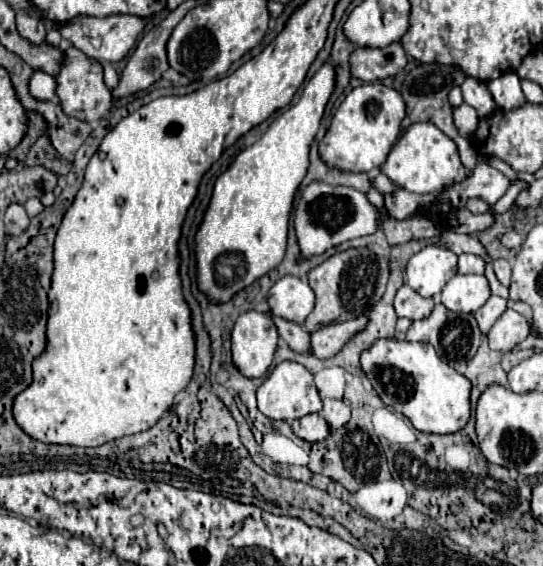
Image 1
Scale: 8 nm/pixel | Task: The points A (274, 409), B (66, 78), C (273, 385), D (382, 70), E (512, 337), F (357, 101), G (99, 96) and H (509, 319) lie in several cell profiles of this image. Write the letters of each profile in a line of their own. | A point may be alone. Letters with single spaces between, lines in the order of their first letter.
A C
B G
D
E H
F

